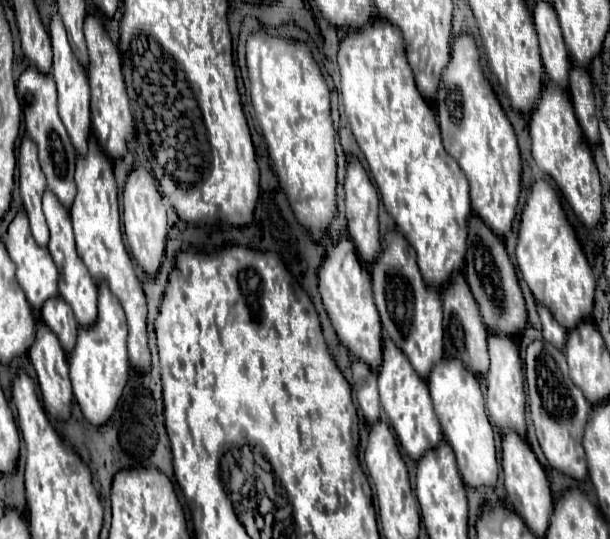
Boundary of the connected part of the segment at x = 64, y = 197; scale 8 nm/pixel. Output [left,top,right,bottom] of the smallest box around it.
[18,67,76,209]

